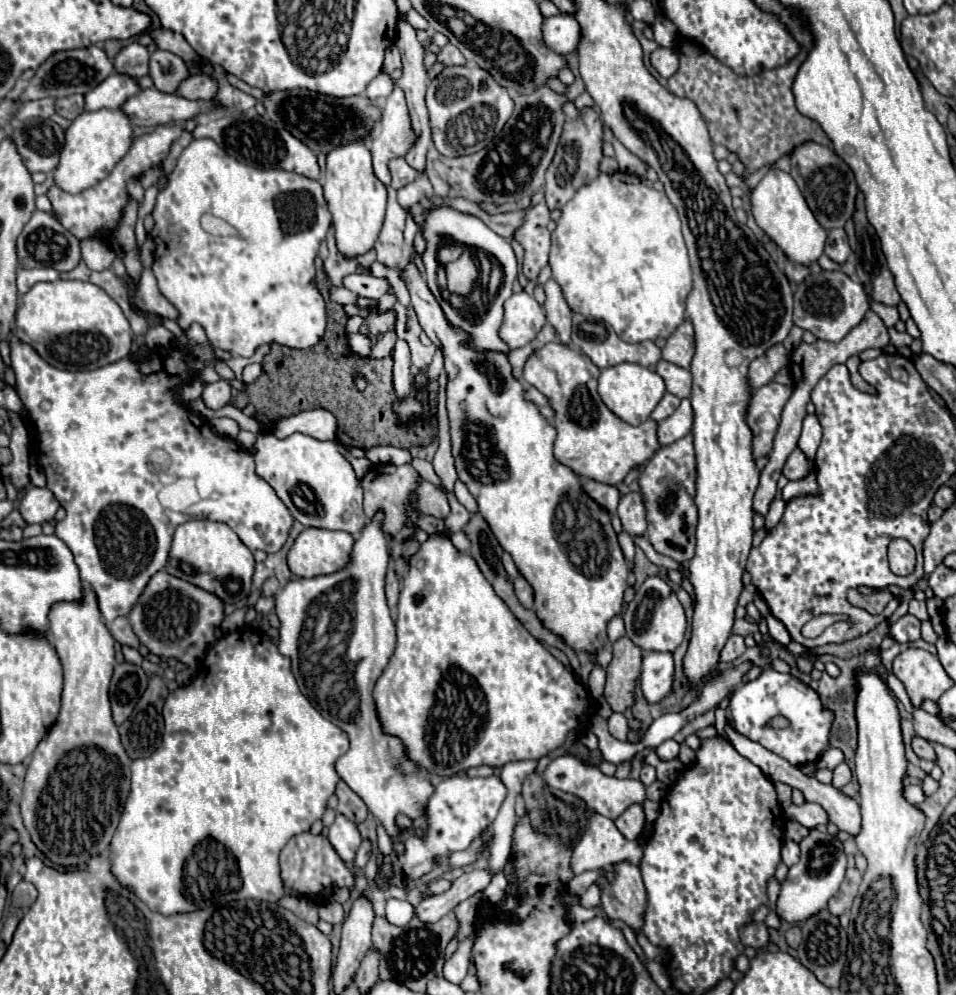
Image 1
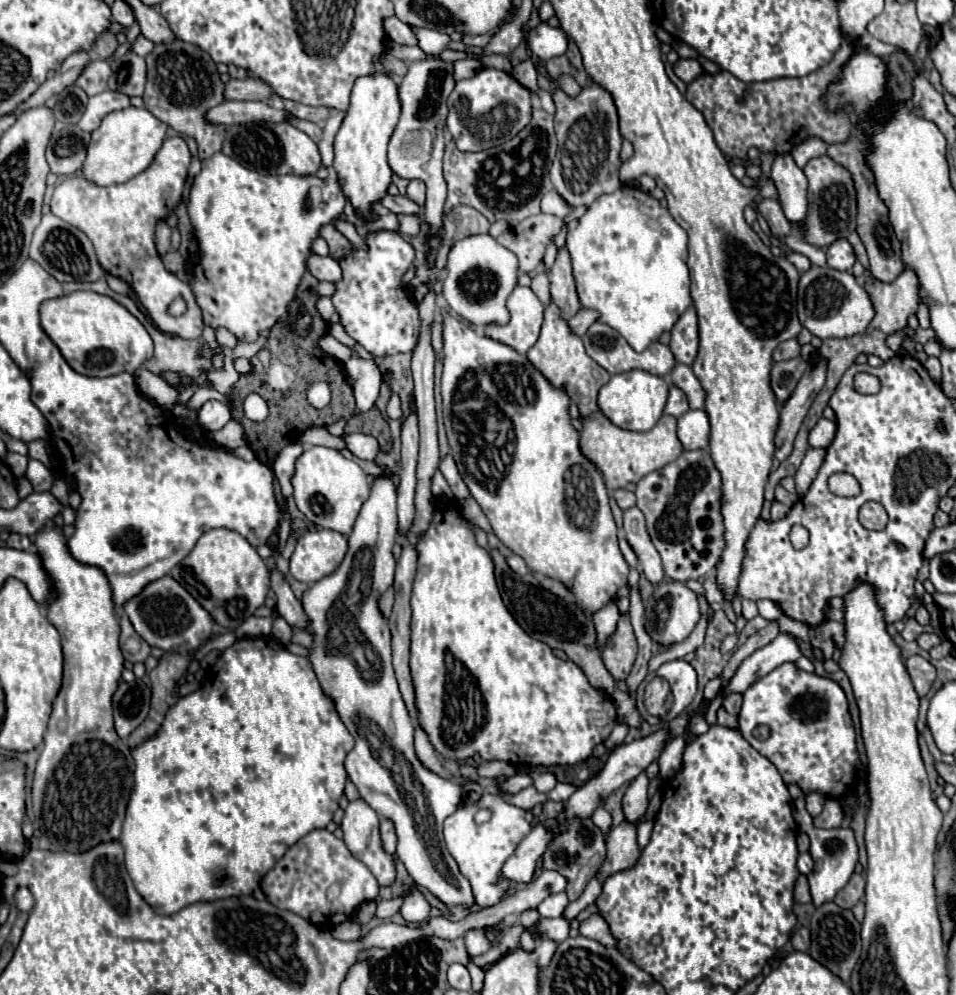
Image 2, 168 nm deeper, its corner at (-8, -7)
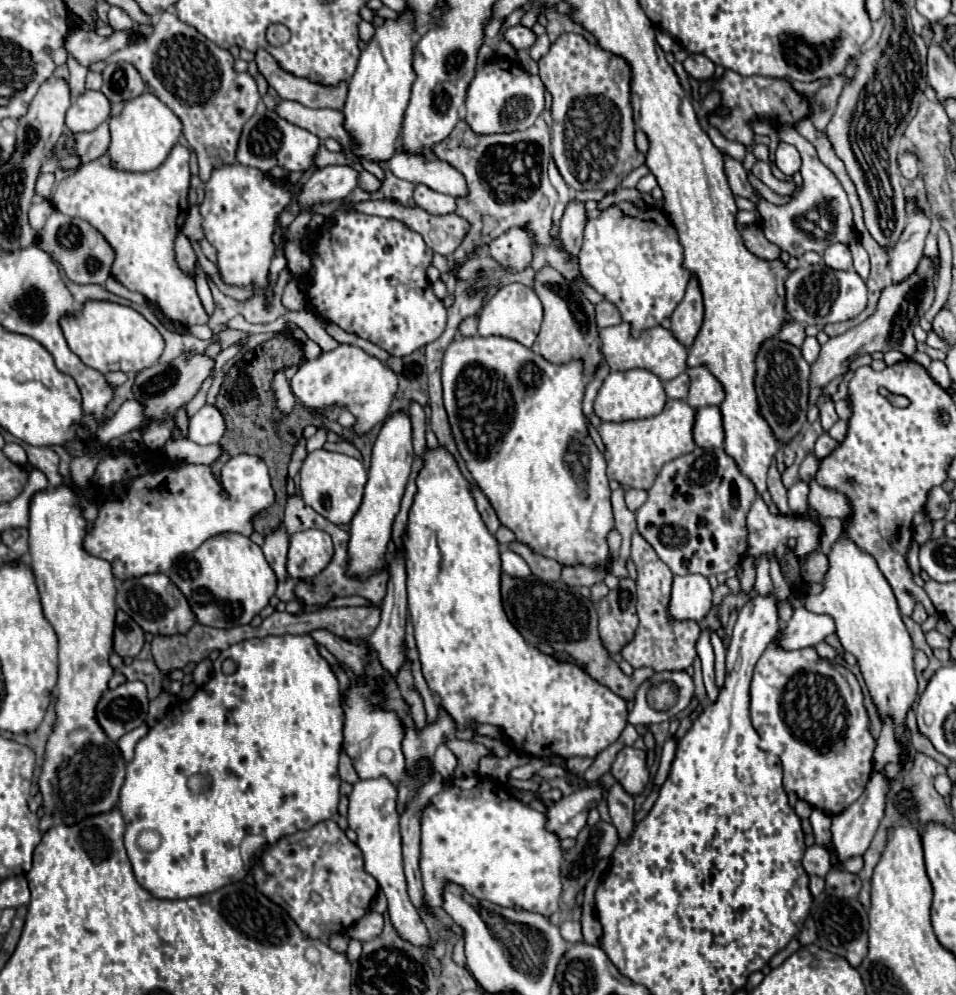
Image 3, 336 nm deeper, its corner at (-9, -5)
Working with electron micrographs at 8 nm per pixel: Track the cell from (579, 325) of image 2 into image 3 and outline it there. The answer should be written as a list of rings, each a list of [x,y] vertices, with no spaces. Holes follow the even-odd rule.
[[[602,301],[596,305],[596,317],[598,317],[598,327],[612,327],[622,321],[618,307],[610,301]]]

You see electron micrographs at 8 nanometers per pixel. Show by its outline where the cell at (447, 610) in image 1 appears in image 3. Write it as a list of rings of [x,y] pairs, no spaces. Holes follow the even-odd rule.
[[[446,447],[424,449],[424,465],[416,477],[416,495],[406,525],[406,575],[408,611],[414,625],[422,673],[430,689],[440,695],[442,705],[458,727],[492,723],[502,727],[512,749],[524,755],[550,759],[554,755],[596,757],[612,745],[628,725],[626,701],[608,687],[594,681],[578,665],[558,661],[528,645],[510,625],[500,599],[500,551],[496,537],[484,525],[470,483],[458,469],[458,461]]]

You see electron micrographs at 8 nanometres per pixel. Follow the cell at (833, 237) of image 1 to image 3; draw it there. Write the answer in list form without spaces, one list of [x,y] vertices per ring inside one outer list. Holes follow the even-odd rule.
[[[834,243],[824,251],[824,263],[832,269],[852,269],[852,257],[850,257],[850,249],[844,243]]]

